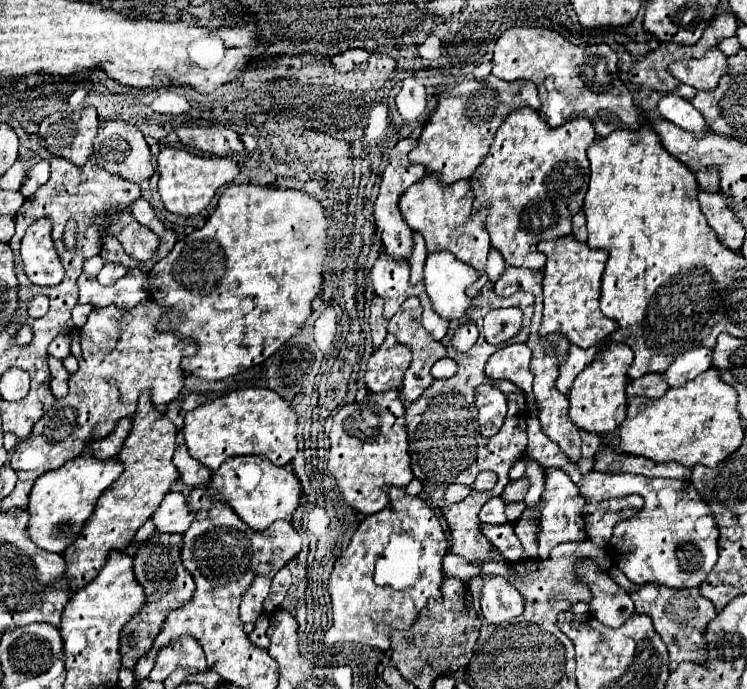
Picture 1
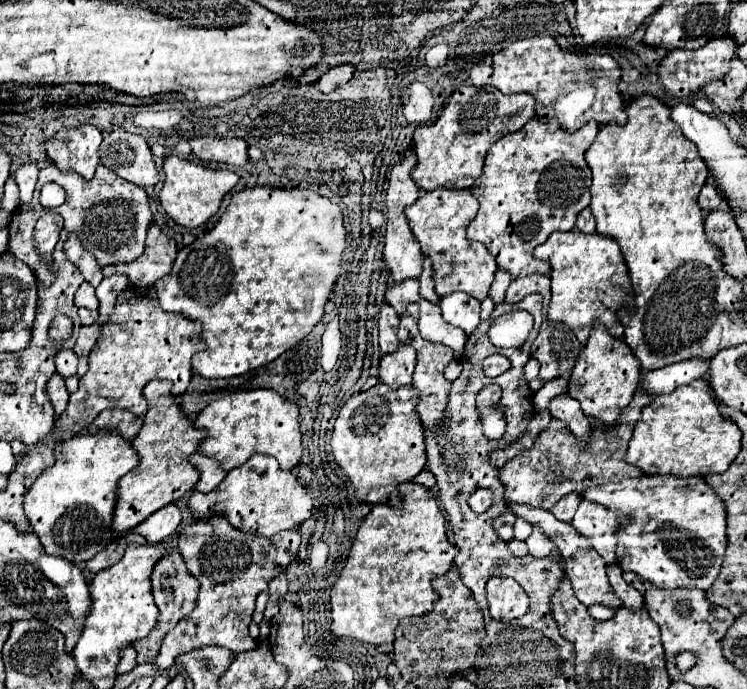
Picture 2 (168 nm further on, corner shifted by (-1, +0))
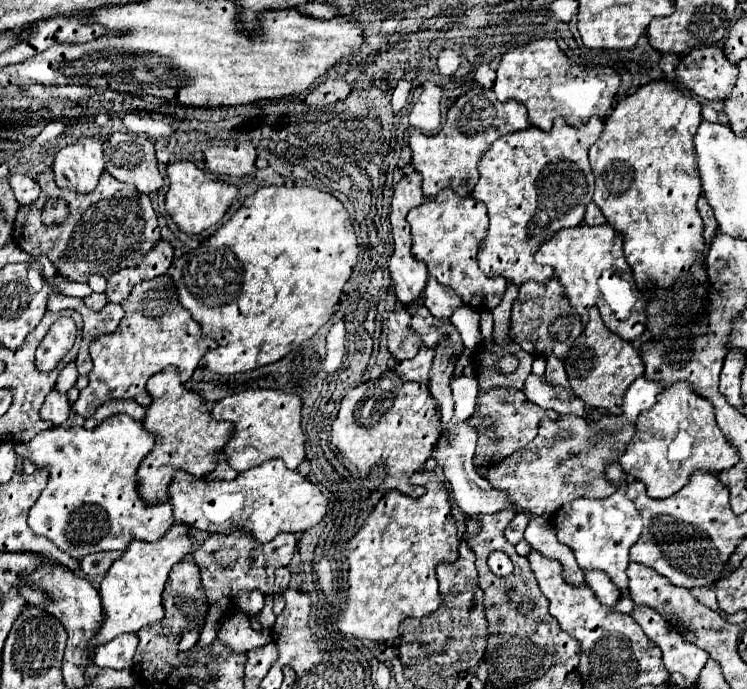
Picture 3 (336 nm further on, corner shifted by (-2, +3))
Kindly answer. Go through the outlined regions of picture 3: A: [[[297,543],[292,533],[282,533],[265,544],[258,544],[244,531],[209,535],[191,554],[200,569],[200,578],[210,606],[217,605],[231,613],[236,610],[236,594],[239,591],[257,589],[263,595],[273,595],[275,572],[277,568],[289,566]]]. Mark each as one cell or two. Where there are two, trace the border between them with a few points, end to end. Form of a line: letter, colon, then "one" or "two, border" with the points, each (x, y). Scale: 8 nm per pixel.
A: one

